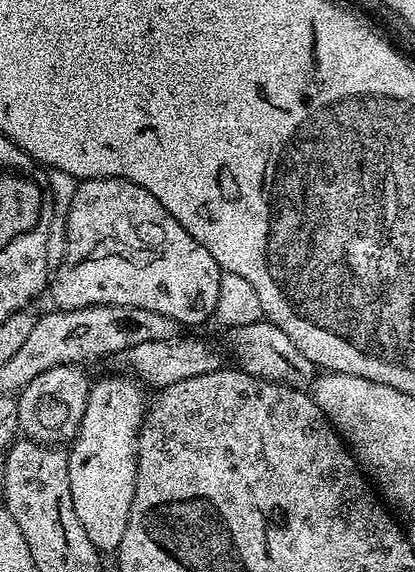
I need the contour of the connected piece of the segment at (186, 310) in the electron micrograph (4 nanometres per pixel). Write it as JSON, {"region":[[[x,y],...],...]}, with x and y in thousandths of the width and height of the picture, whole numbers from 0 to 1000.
{"region":[[[214,309],[186,322],[178,355],[169,355],[169,376],[164,378],[164,446],[147,463],[133,465],[130,483],[120,491],[120,512],[125,505],[125,519],[135,524],[133,538],[137,542],[195,540],[198,537],[217,537],[219,533],[275,533],[294,530],[304,537],[333,537],[335,540],[354,540],[357,544],[371,544],[376,540],[381,551],[427,556],[436,570],[453,572],[453,568],[482,568],[499,554],[508,556],[518,549],[533,476],[530,462],[520,458],[516,446],[496,441],[494,434],[480,428],[417,383],[410,369],[400,369],[400,362],[390,362],[390,355],[381,355],[381,348],[357,343],[349,330],[333,327],[333,320],[313,320],[292,309],[263,309],[258,313]]]}

